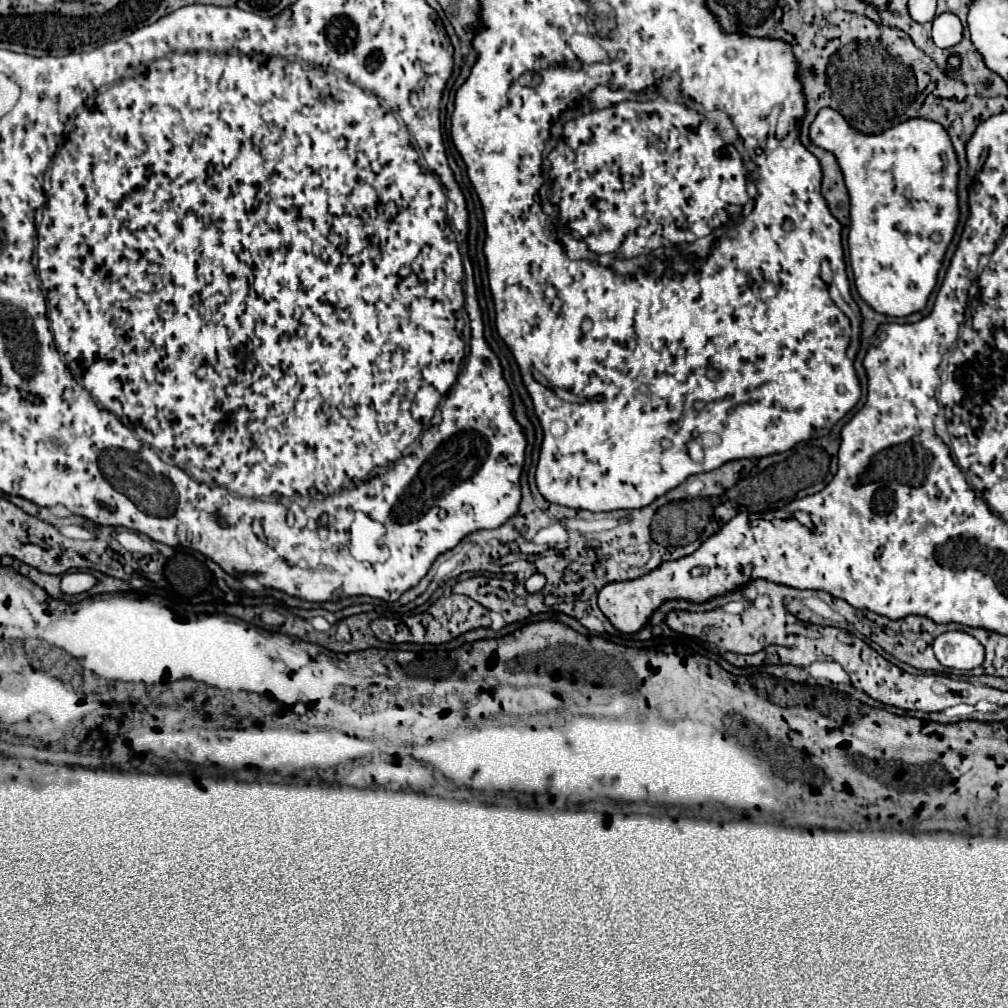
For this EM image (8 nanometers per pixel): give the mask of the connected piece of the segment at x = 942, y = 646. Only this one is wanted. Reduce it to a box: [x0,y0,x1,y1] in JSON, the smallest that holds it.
[934,631,984,669]

